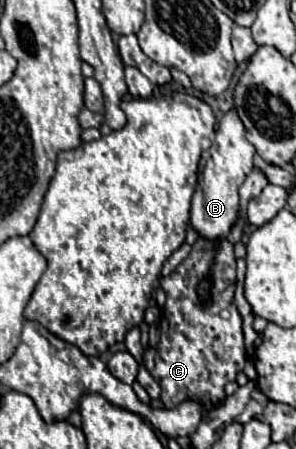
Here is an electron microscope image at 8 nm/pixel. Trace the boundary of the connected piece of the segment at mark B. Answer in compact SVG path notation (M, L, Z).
M233 108L225 112L223 118L219 120L217 134L215 134L211 148L205 150L199 160L199 172L197 172L199 186L197 186L193 206L191 206L191 226L203 238L209 238L209 240L225 238L233 222L237 222L237 212L239 212L237 190L243 184L245 176L253 170L253 156L255 156L255 148L245 138L245 128L237 116L237 110Z

